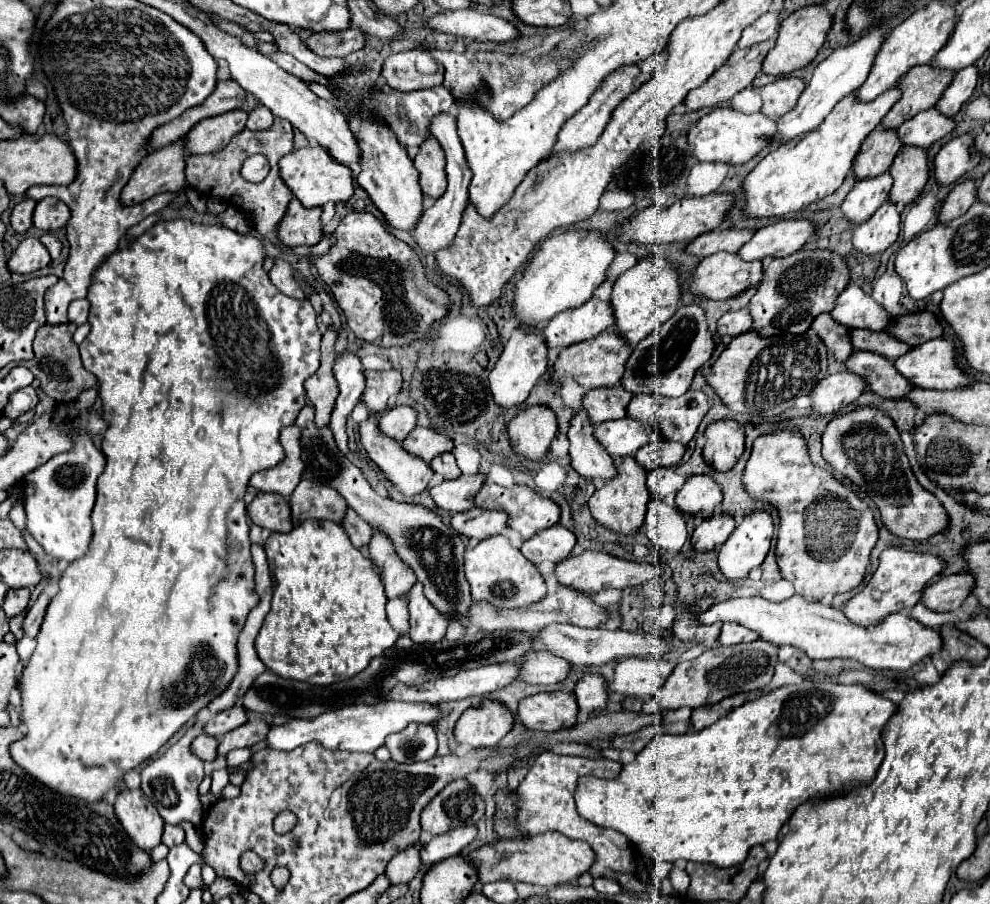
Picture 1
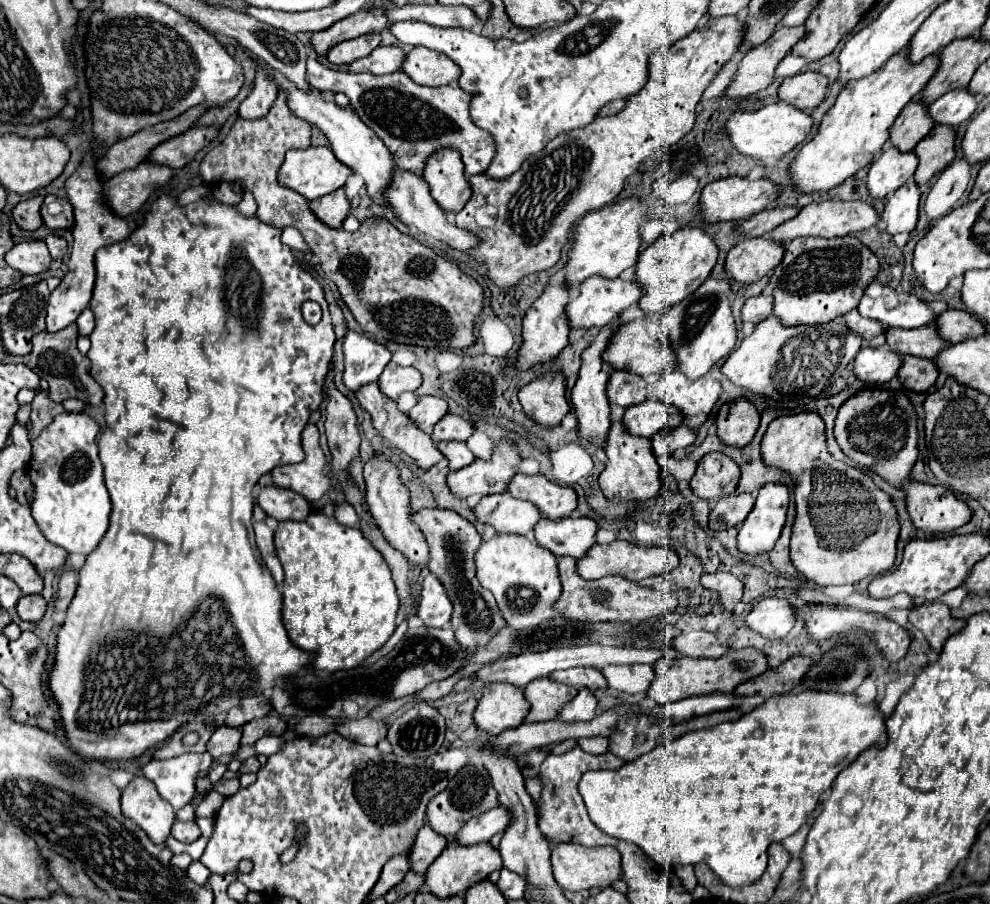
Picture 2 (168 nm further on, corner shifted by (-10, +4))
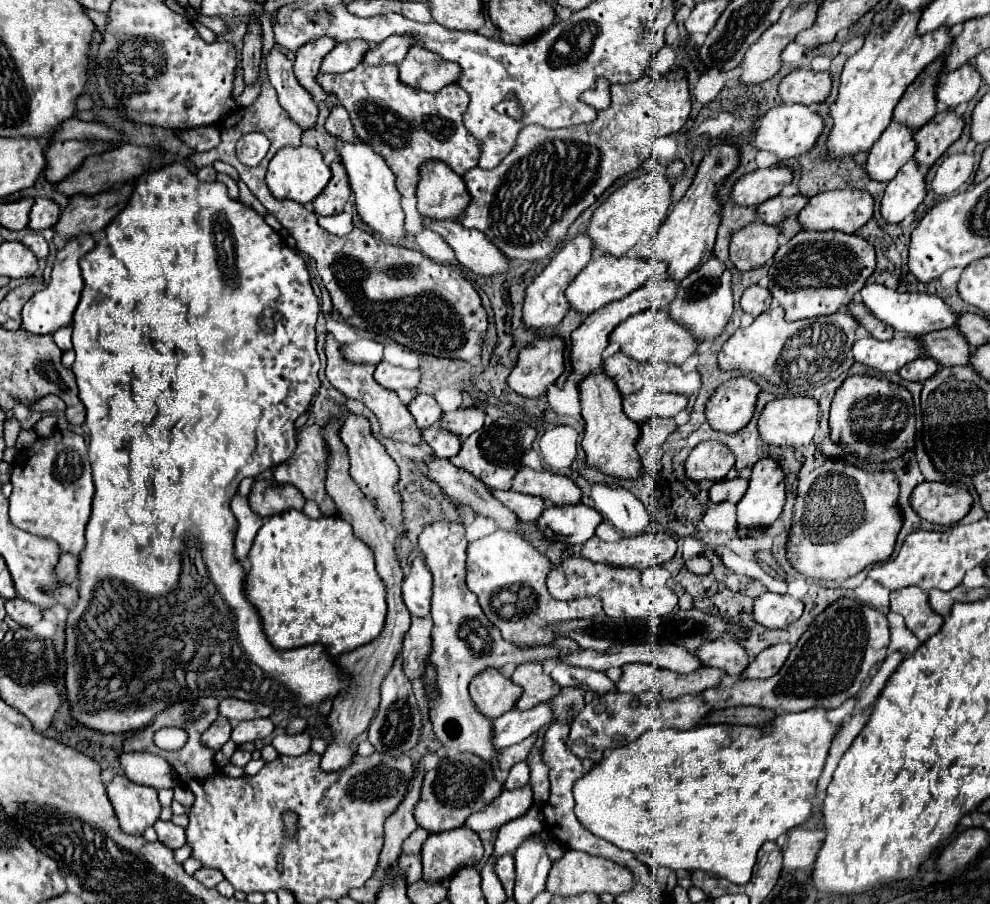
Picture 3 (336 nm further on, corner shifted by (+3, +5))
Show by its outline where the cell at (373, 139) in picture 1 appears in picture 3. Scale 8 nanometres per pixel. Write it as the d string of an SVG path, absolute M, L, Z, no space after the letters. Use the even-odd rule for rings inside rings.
M429 220L425 226L439 232L445 242L455 250L455 258L461 266L471 270L477 276L497 276L507 274L513 268L513 260L507 260L499 248L493 248L491 240L479 230L463 228L453 220Z

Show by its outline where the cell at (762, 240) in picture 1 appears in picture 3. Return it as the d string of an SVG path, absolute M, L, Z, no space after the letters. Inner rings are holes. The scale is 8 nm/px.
M831 190L809 200L799 212L805 230L857 232L873 216L873 198L867 190Z

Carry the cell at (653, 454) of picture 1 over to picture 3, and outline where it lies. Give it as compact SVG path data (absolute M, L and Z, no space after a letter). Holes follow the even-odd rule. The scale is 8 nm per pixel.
M673 418L645 420L641 424L641 436L639 436L639 440L647 448L659 448L673 430L675 430L675 420Z

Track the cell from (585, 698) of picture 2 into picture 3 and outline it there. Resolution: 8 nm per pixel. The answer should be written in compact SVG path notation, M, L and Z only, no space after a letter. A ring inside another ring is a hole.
M547 702L531 708L531 710L509 710L503 716L491 720L493 726L493 746L499 748L507 748L513 744L523 742L527 736L531 736L533 732L541 730L543 726L553 722L553 714Z

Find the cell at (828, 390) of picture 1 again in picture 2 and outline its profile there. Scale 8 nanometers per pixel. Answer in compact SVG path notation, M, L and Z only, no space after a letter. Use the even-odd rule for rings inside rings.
M862 347L854 359L854 375L868 385L884 385L896 377L900 367L900 355L886 349Z

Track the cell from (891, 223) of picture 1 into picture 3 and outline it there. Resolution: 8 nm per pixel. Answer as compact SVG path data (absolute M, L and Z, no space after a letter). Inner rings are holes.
M909 160L887 184L881 200L881 214L891 224L903 222L925 200L925 196L925 172L915 164L915 160Z

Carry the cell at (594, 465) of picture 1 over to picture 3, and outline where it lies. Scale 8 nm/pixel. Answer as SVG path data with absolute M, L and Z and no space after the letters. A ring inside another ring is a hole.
M663 278L663 280L647 280L647 284L643 284L643 288L637 288L635 292L631 292L631 296L625 296L623 300L617 300L615 304L607 304L607 308L599 308L599 312L593 312L591 316L587 316L583 320L583 324L571 334L571 342L573 342L571 360L573 360L573 370L579 372L577 382L581 382L595 368L601 368L601 364L603 364L601 352L605 350L609 334L613 332L613 328L617 328L629 316L651 308L655 300L657 300L657 310L659 308L667 308L671 304L671 300L675 298L677 288L679 288L679 284L675 280L667 280L667 278Z

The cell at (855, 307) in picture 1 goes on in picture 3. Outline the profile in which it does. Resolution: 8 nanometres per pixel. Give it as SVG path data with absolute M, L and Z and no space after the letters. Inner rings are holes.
M865 284L861 288L861 296L863 296L863 304L887 326L893 326L899 332L911 334L911 336L921 336L927 332L935 332L935 330L945 330L957 324L959 314L955 314L937 294L921 294L921 292L897 292L897 290L889 290L881 284Z

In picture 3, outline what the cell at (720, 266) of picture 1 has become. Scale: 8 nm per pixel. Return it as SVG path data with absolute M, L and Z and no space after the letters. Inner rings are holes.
M751 222L743 226L731 240L729 256L737 270L753 270L763 266L779 248L779 226Z

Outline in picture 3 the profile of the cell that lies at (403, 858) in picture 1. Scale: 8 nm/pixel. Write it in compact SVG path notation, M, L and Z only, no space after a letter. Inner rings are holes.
M417 828L405 842L403 842L403 852L405 854L411 854L411 852L421 852L421 846L423 842L427 840L427 832L423 828Z

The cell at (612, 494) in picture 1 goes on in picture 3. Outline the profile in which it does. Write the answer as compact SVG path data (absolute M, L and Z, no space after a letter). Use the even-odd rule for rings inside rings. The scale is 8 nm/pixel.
M603 370L591 372L591 376L585 376L581 380L579 394L583 406L581 416L585 420L585 436L581 440L581 446L587 454L587 464L617 478L637 478L641 472L639 454L635 450L635 440L639 438L639 424L625 416L615 382L609 376L603 376Z

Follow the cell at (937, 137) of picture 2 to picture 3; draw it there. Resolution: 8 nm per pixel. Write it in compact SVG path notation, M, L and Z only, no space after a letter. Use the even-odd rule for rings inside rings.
M943 110L933 116L925 126L921 126L915 132L915 140L919 144L915 152L915 160L919 166L933 166L937 158L943 156L943 152L961 136L965 128L963 116L959 116L955 110Z

